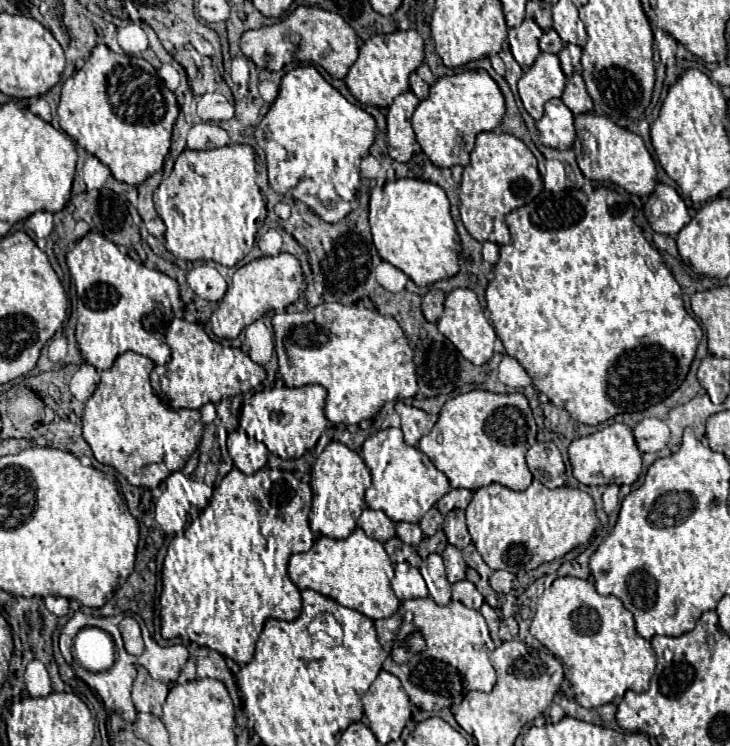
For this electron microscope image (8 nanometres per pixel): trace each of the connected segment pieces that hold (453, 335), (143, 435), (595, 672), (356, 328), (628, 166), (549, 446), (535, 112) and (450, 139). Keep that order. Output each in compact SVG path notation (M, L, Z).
M458 288L458 290L452 290L448 296L446 296L446 302L444 302L444 314L438 322L438 330L458 348L458 352L470 360L472 364L480 366L480 364L486 364L490 358L492 358L492 352L494 352L494 342L496 342L496 332L492 328L492 324L488 322L488 318L484 316L484 310L480 308L480 302L476 298L476 294L468 288Z
M120 354L112 368L100 372L100 384L90 396L82 416L84 440L100 464L116 468L130 484L156 488L172 472L184 468L196 450L204 424L198 410L172 410L160 402L150 386L154 362L142 354Z
M556 578L550 588L538 598L536 614L530 624L530 634L542 642L562 664L566 680L574 690L574 698L584 708L598 708L602 704L612 702L614 698L622 698L626 690L646 692L650 686L650 678L656 668L656 656L652 644L636 632L632 614L622 606L616 596L600 596L590 580L582 578Z
M339 302L320 304L306 312L280 312L272 318L274 324L274 348L278 354L280 374L286 386L320 384L328 390L326 418L332 424L360 424L374 418L388 400L412 398L418 392L416 368L412 362L412 348L404 336L404 330L392 316L382 316L376 310L368 310L361 304L343 305Z
M592 112L578 114L574 122L576 122L574 152L580 170L588 180L612 182L636 196L652 194L656 186L656 164L644 140L638 134L616 126L608 116L596 116Z
M552 442L534 444L526 454L528 468L532 476L548 488L558 488L566 484L566 468L560 450Z
M542 52L518 82L518 94L526 112L534 120L540 120L544 114L544 104L562 96L564 82L566 76L560 68L558 56Z
M486 70L460 72L452 76L442 76L430 88L430 96L420 102L412 116L412 126L416 140L424 154L438 168L452 168L456 164L466 166L470 162L470 152L474 140L480 132L496 130L504 116L504 96L498 84Z

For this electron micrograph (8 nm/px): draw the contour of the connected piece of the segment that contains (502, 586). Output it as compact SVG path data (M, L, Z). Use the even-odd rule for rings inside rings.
M496 570L490 576L490 586L498 592L498 594L508 594L514 586L516 586L516 576L512 572L504 572L504 570Z

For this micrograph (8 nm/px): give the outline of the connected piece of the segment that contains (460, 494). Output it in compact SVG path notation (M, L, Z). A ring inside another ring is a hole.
M450 490L444 498L438 500L436 506L438 506L438 510L440 510L442 514L448 514L448 512L454 510L454 508L464 510L470 500L472 500L472 492L470 492L470 490Z

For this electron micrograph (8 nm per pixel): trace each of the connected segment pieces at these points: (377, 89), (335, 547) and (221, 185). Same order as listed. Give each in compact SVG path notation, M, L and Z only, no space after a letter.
M398 30L392 34L376 34L370 40L366 40L360 48L358 60L346 74L346 86L350 94L368 106L376 108L388 108L392 100L406 92L408 86L408 76L422 64L424 60L424 42L416 30Z
M356 528L348 538L342 540L320 536L308 552L294 554L290 558L288 574L290 580L300 590L306 588L316 590L346 608L362 612L372 620L388 618L400 606L400 600L394 596L390 588L390 580L394 578L394 568L384 550L384 544L374 538L368 538L362 528Z
M228 144L214 150L190 150L186 148L172 174L154 192L156 212L166 224L166 248L182 260L214 260L222 266L234 266L252 250L258 226L266 218L266 204L256 184L256 156L248 144Z

